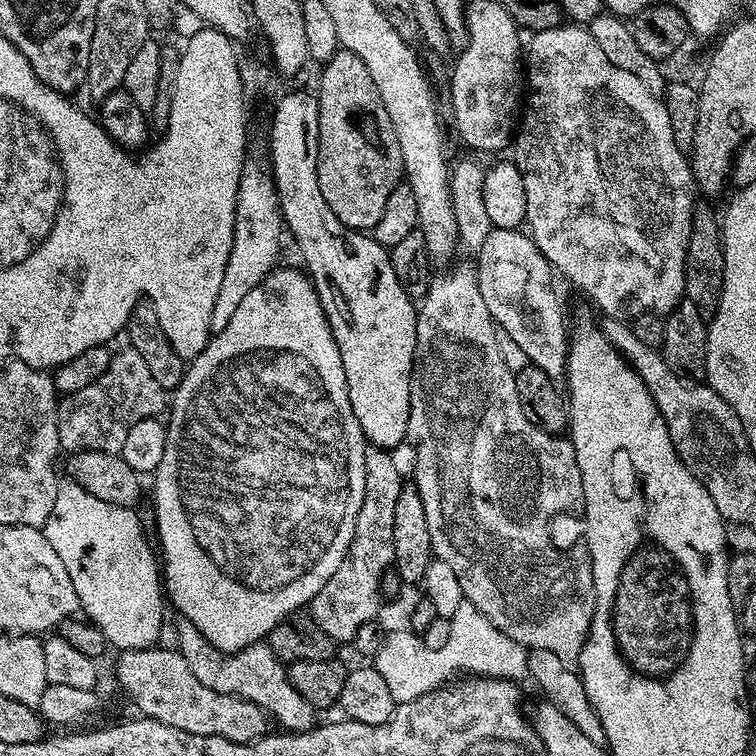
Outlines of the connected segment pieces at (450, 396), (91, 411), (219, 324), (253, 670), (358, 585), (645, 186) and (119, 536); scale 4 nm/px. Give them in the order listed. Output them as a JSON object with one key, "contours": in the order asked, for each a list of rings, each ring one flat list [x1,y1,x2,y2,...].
{"contours":[[[468,264,451,265,452,272,445,276,433,275,428,281,428,293,422,297,416,313,416,349,412,363,412,381,410,382,410,422,408,423,407,443,416,451,416,477,414,483,418,494,422,494,422,506,426,509,426,523,430,525,430,542,437,560,444,560,458,582,462,585,462,594,475,608,482,610,506,638,514,638,526,649,541,648,550,650,550,654,561,660,563,664,576,666,580,663,582,646,588,641,588,631,596,609,594,594,594,578,592,577,592,561,588,558,587,547,577,542,573,548,559,548,552,541,552,523,559,516,572,516,583,513,584,491,582,490,582,474,578,470,578,458,571,439,546,430,538,430,518,402,516,377,502,362,502,352,498,350,495,337,497,326,490,310,486,310,486,302,482,302,482,290,478,286,476,268]],[[124,346,121,352,113,351,110,366,106,366,106,374,102,374,98,382,90,382,90,386,78,390,78,394,70,394,59,401,56,421,60,447,72,454,80,451,119,453,126,434,136,422,159,417,165,408,165,388,154,382,142,354,131,346]],[[252,162,245,163,242,170,242,178,238,186,238,202,236,203,236,217,234,218,234,240,230,246,230,260,226,262,226,272,222,274,222,286,218,289,218,299,214,301,214,310,210,313,210,330,215,334,226,330,226,322,230,322,230,317,234,310,258,286,268,277,268,273,277,267,276,259,280,256,280,232,282,236,282,221,280,219,280,203,276,200,276,188,273,179,267,171,264,172,258,165]],[[180,622,176,628,176,636,180,639,178,650,184,655,190,670,194,670,194,678,198,678,202,686,210,686,210,690,218,690,218,694,230,694,254,702,254,706,261,708,275,723,277,720,281,729,293,734,309,732,317,727,317,709,312,708,310,702,306,702,306,698,298,694,298,690,294,690,284,661,276,657,268,643,252,644,241,652,231,654,217,652,212,643,194,625,187,622]],[[365,447,366,490,354,526,352,547,344,563,334,570,310,605,314,622,318,622,318,626,322,626,322,630,326,630,326,634,330,634,330,638,340,646,351,645,360,627,377,619,384,577,389,575,394,564,394,509,405,481,400,480,400,468,392,461,392,456,389,449]],[[561,26,558,28,547,28,541,32,535,33,531,37,532,41,526,44,526,99,522,104,522,115,518,120,518,131,514,136,514,143,510,148,510,156,514,163,518,166,518,170,522,174,522,186,526,186,526,221,527,231,530,233,532,241,538,246,538,250,547,258,548,263,552,265,557,273,560,272,580,291,585,292,602,311,605,317,614,320,631,321,633,316,642,314,643,312,659,312,667,314,680,305,681,300,685,299,684,295,684,267,686,266,686,248,690,242,690,226,692,225,692,206,694,203,694,181,692,178,692,166,689,157,678,150,678,146,674,146,674,134,670,130,670,114,666,114,666,106,661,97,650,94,650,90,646,90,646,86,642,86,642,82,638,82,638,78,634,78,634,74,630,74,630,70,622,70,619,66,614,66,614,62,610,62,610,58,606,58,606,54,602,54,602,50,598,47,598,42,594,42,594,38,588,33,587,27,584,26]],[[64,482,61,483,60,489,58,490,58,498,54,498,54,510,50,510,50,518,46,518,46,522,42,525,42,531,44,537,46,538,46,542,50,542,50,546,54,546,54,554,58,554,58,558,62,558,62,566,66,566,66,574,70,574,70,582,74,582,74,590,76,591,76,597,78,598,78,602,80,603,80,612,83,613,87,619,91,620,92,623,98,626,98,630,102,630,102,634,108,639,109,645,113,649,116,650,123,650,129,652,130,650,138,650,139,648,151,648,153,645,157,643,156,640,160,636,160,631,164,628,164,604,166,608,166,596,165,593,162,591,162,568,161,565,158,563,158,556,157,553,154,551,152,553,152,548,148,545,148,540,144,537,144,528,140,525,140,520,138,517,135,516,136,512,133,511,131,508,123,508,122,506,114,506,111,505,110,502,102,502,101,499,94,498,94,496,90,493,87,493,86,490,82,488,82,486,75,484,73,482]]]}

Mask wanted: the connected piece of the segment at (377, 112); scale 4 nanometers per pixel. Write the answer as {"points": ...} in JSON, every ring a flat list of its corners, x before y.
{"points":[[340,48,332,57,323,61,320,72,320,89,315,89,314,95,318,102,318,186,322,189,322,198,326,198,330,210,334,210,334,215,338,222,342,222,347,228,357,230,370,230,382,218,382,210,386,206,386,201,390,198,390,193,394,191,394,186,402,182,404,175,404,163,402,162,402,146,398,146,398,134,394,134,394,125,390,123,390,114,386,114,386,106,382,106,382,94,378,94,378,86,374,86,374,78,370,78,370,70,350,50]]}

